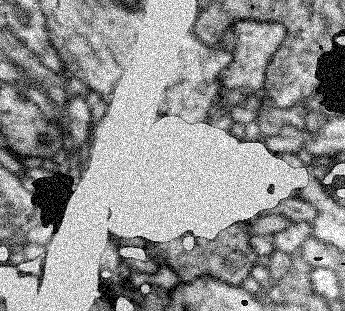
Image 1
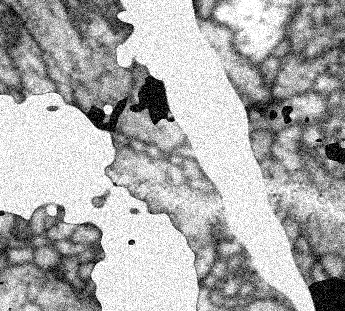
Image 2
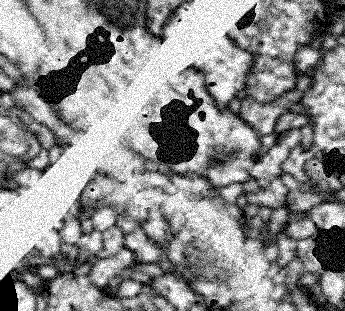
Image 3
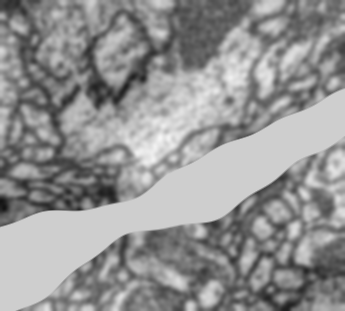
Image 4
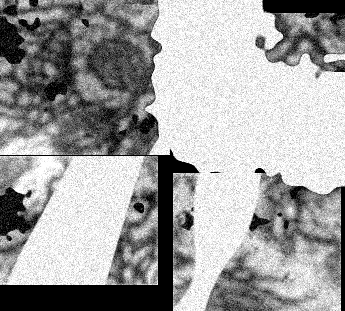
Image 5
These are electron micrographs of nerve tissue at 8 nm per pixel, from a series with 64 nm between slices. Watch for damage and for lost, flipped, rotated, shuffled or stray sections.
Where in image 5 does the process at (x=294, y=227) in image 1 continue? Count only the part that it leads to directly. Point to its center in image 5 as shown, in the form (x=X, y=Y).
(x=0, y=66)

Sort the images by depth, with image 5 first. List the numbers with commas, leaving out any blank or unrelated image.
5, 4, 3, 2, 1

